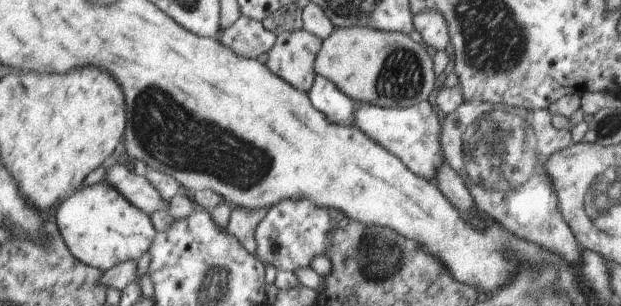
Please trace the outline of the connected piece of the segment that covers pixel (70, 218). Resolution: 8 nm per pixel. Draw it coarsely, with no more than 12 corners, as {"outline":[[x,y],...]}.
{"outline":[[107,181],[54,213],[72,254],[110,270],[150,251],[146,211]]}

